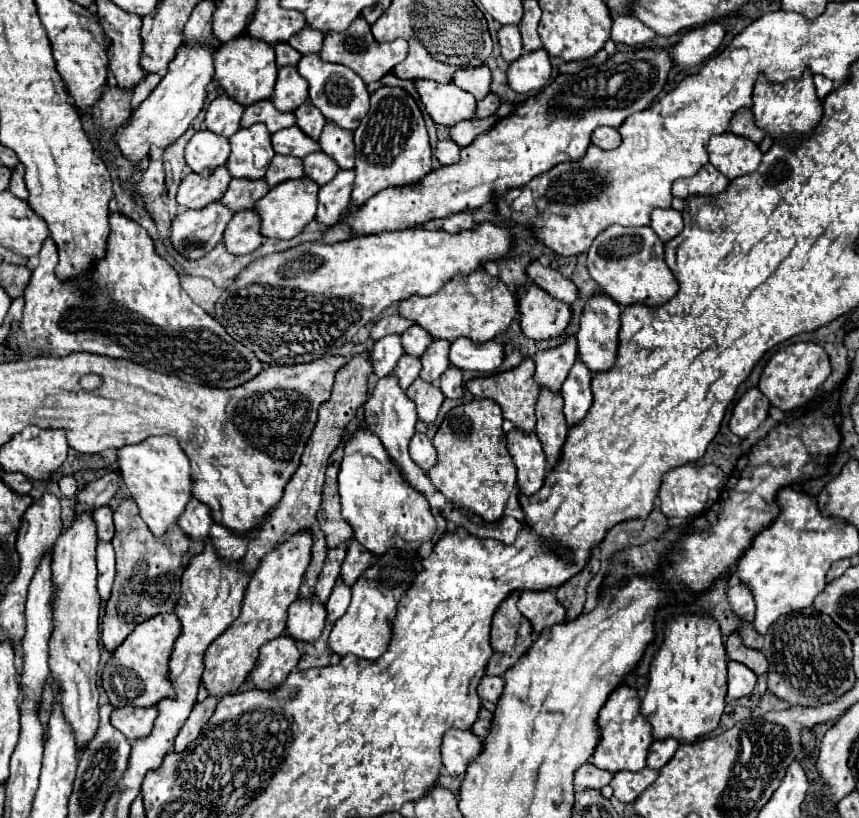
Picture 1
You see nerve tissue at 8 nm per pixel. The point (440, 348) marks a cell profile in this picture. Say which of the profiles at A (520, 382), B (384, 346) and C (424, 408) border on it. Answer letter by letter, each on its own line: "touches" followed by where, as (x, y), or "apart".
A: apart
B: apart
C: touches (427, 381)

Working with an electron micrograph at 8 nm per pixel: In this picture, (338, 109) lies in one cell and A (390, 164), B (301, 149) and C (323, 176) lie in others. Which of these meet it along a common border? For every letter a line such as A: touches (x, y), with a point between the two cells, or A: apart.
A: touches (365, 114)
B: apart
C: apart

